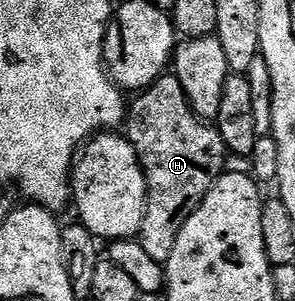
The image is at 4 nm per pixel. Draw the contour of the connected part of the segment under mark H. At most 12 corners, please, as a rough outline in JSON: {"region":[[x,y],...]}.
{"region":[[175,74],[126,112],[148,187],[138,239],[165,265],[226,171]]}

